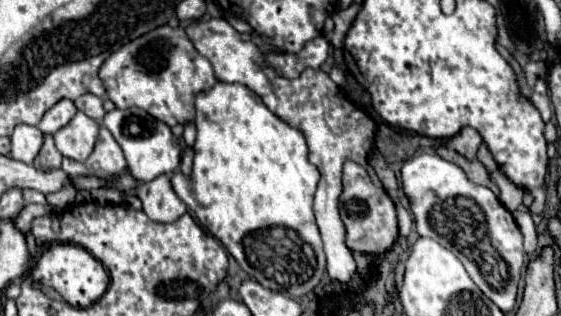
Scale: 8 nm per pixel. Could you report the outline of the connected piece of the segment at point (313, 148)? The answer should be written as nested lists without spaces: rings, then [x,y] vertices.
[[[208,18],[196,20],[186,28],[188,38],[194,42],[196,50],[208,58],[214,68],[214,74],[222,82],[240,82],[246,84],[252,92],[256,92],[264,104],[286,120],[290,126],[302,130],[308,142],[308,158],[320,172],[318,190],[314,196],[314,214],[322,234],[324,252],[328,258],[328,274],[334,280],[348,282],[356,272],[356,264],[352,252],[344,244],[344,224],[338,214],[338,196],[342,192],[340,174],[346,160],[352,160],[363,166],[372,182],[383,187],[382,182],[369,164],[370,152],[374,150],[374,120],[358,110],[352,102],[344,98],[340,88],[330,80],[322,70],[304,70],[296,80],[284,80],[272,72],[272,68],[264,66],[262,54],[258,52],[254,42],[244,42],[240,34],[224,20],[224,18]]]

